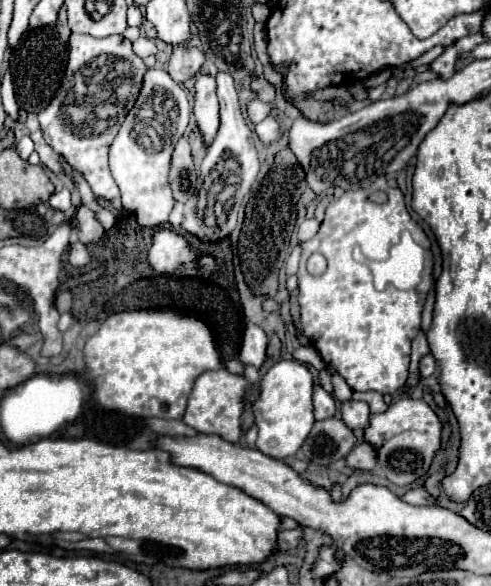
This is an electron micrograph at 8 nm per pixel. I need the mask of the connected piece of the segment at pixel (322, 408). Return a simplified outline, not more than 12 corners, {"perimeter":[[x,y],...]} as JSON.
{"perimeter":[[315,383],[315,419],[335,415],[335,399]]}

